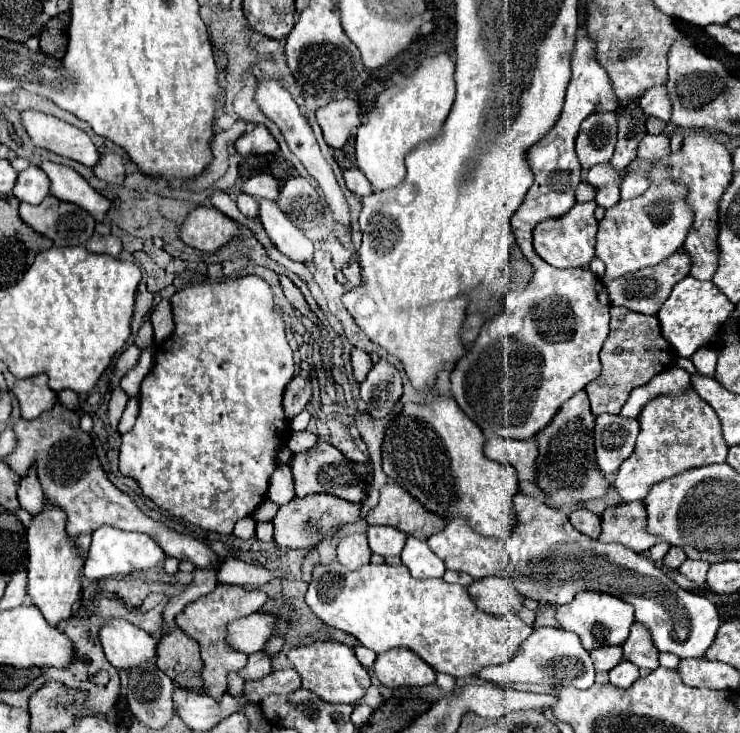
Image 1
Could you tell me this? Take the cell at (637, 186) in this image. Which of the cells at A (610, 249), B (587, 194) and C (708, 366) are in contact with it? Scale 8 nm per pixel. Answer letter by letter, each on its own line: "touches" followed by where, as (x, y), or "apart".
A: touches (636, 196)
B: apart
C: apart

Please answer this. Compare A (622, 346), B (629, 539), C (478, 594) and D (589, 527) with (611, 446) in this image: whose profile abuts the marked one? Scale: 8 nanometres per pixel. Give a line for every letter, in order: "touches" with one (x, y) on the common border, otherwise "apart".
A: touches (608, 413)
B: apart
C: apart
D: apart

